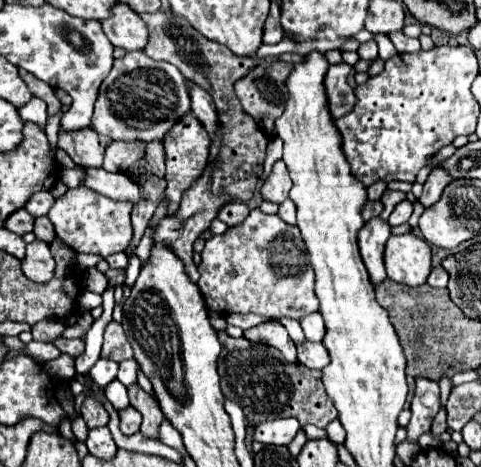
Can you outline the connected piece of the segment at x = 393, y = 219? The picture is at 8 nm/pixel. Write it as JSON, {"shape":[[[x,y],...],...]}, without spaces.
{"shape":[[[404,199],[404,201],[400,201],[400,203],[394,207],[394,211],[390,213],[388,225],[390,225],[390,227],[404,225],[404,223],[408,223],[410,215],[412,215],[412,203],[410,203],[408,199]]]}

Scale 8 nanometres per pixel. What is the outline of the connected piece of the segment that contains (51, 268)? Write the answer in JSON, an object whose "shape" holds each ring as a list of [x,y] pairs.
{"shape":[[[38,239],[26,245],[26,257],[22,259],[22,269],[30,281],[48,283],[56,271],[56,261],[50,253],[50,247]]]}

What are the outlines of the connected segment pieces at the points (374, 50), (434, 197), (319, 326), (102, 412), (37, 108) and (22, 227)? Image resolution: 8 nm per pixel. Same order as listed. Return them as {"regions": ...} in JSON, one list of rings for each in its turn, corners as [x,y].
{"regions":[[[[376,41],[362,43],[360,49],[358,49],[358,55],[360,55],[360,59],[368,59],[368,61],[376,59],[378,57],[378,45],[376,45]]],[[[434,169],[432,173],[430,173],[430,177],[428,177],[428,181],[424,183],[424,191],[422,191],[422,195],[420,195],[420,203],[422,203],[422,207],[430,207],[430,205],[434,205],[438,199],[440,199],[440,195],[442,195],[442,191],[444,191],[444,187],[450,183],[450,177],[446,177],[446,173],[442,173],[442,169]]],[[[320,313],[304,315],[300,319],[300,325],[304,329],[306,339],[310,339],[310,341],[322,341],[322,333],[326,333],[326,327],[324,327],[324,321],[322,321]]],[[[86,397],[84,403],[82,403],[82,419],[86,421],[88,429],[94,429],[94,427],[108,425],[110,415],[108,415],[108,411],[104,409],[104,405],[98,399]]],[[[32,97],[22,109],[20,109],[20,115],[24,121],[32,121],[36,123],[40,129],[44,129],[46,125],[46,119],[48,119],[48,113],[46,113],[46,103],[38,97]]],[[[20,209],[18,213],[12,213],[10,219],[4,225],[8,231],[16,233],[16,235],[24,235],[30,233],[34,229],[34,217],[30,217],[30,213],[26,213],[24,209]]]]}

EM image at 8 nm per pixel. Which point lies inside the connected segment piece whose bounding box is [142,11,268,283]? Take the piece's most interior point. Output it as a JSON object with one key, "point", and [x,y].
{"point":[237,150]}

